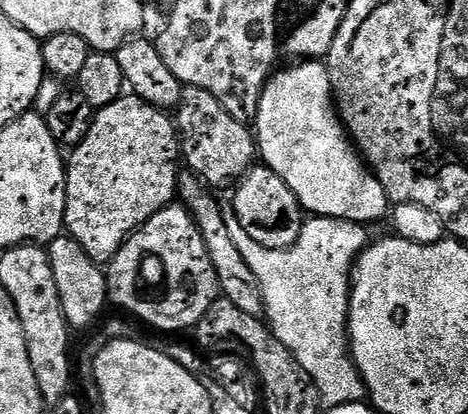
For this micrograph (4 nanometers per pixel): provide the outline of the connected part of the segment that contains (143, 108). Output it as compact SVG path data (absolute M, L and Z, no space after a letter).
M126 94L120 100L116 100L111 106L96 109L93 121L91 122L91 130L87 130L87 138L83 138L83 142L79 142L70 152L73 153L68 153L65 170L64 231L72 236L75 242L79 242L79 246L83 246L83 250L87 250L87 254L95 263L105 266L108 265L110 260L115 258L115 254L128 242L134 232L139 231L152 216L159 214L159 210L169 207L170 204L178 199L177 178L179 167L177 168L177 163L180 165L183 160L179 129L171 119L168 111L151 106L147 102L140 100L138 96Z

